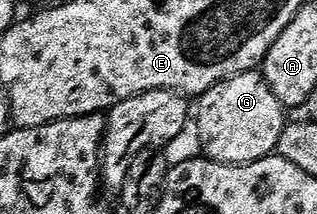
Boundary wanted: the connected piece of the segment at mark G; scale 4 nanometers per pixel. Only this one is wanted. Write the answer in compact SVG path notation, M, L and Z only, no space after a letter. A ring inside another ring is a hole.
M251 70L245 74L236 74L219 82L205 94L199 95L200 111L195 111L194 121L198 124L198 132L202 132L203 157L212 159L213 162L241 166L257 162L263 158L271 158L276 154L278 140L282 140L282 132L286 125L286 107L270 92L263 73Z

